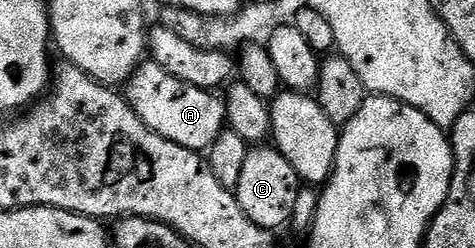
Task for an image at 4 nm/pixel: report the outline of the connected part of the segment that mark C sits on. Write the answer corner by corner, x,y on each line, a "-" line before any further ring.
266,143
247,148
236,196
244,215
253,225
271,231
278,231
281,225
285,226
296,207
299,188
300,182
292,163
288,163
278,149

